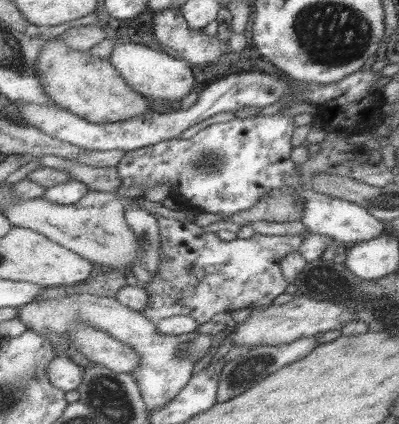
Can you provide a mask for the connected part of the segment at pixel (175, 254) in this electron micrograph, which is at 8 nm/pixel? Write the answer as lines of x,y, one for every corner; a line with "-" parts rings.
157,217
158,232
163,259
158,260
156,274
144,285
146,304
140,312
149,321
174,315
188,315
201,325
216,313
235,311
236,309
257,309
271,305
271,301
285,291
289,281
281,275
280,262
301,245
304,235
263,235
253,234
249,238
235,238
222,241
215,232
205,232
195,222
182,222
171,218

